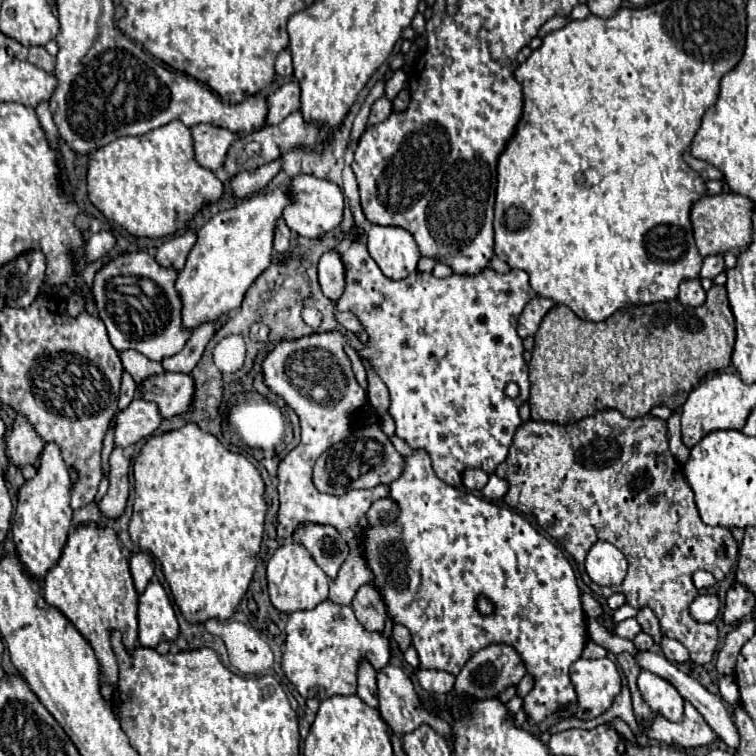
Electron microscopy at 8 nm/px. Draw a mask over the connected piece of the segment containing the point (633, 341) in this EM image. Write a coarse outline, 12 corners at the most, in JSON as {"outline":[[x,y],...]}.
{"outline":[[725,286],[535,334],[531,418],[675,410],[729,366]]}

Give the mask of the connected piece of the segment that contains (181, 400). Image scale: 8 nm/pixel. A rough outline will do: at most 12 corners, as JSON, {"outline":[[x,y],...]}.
{"outline":[[165,372],[147,378],[139,396],[155,402],[165,418],[189,410],[191,374]]}

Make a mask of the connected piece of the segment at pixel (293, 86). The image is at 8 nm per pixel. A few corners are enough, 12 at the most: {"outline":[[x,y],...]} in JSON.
{"outline":[[297,82],[269,96],[267,124],[283,122],[301,106]]}

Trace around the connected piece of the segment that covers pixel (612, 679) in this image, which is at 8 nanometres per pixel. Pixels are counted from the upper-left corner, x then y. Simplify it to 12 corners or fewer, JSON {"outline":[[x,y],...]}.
{"outline":[[609,658],[571,666],[577,718],[609,710],[621,676]]}

